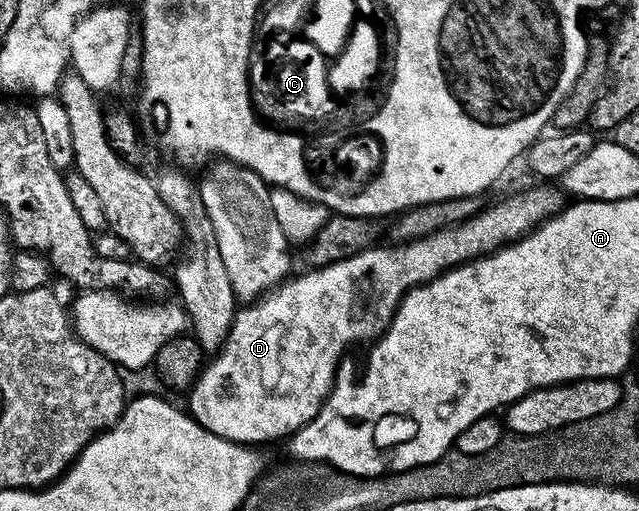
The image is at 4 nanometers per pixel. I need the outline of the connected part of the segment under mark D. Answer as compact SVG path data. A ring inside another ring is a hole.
M539 187L543 188L531 188L528 192L509 196L464 224L431 232L428 236L416 235L407 244L388 243L387 248L372 246L323 268L311 268L304 276L296 275L260 296L258 300L240 307L236 311L235 321L231 323L229 334L222 341L223 349L212 360L210 357L209 363L189 389L189 415L205 430L232 440L234 444L260 446L266 440L290 437L316 416L319 407L331 393L335 384L335 372L345 356L343 351L350 344L359 344L362 340L378 340L391 325L399 303L412 288L434 280L468 260L476 260L479 256L496 252L498 248L506 248L560 211L561 203L547 189L550 187Z

